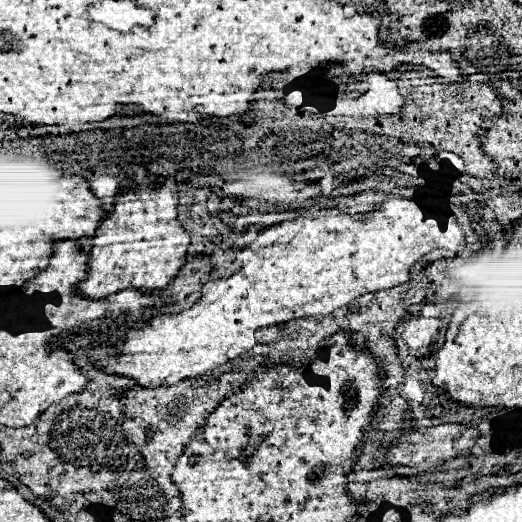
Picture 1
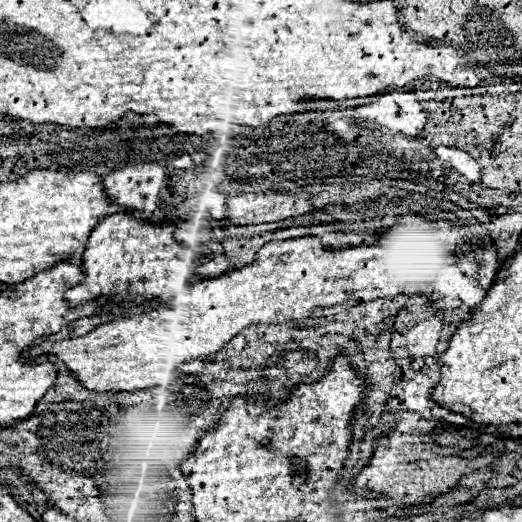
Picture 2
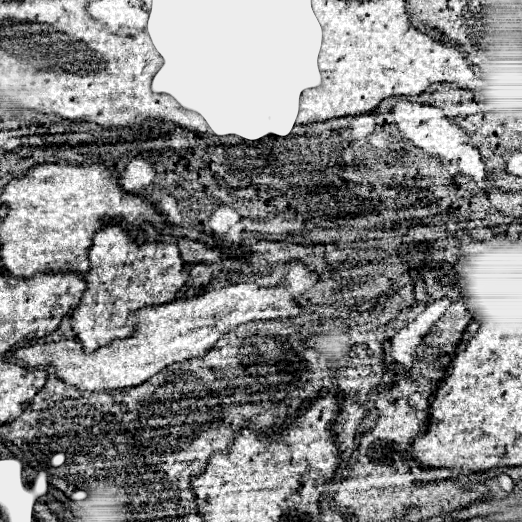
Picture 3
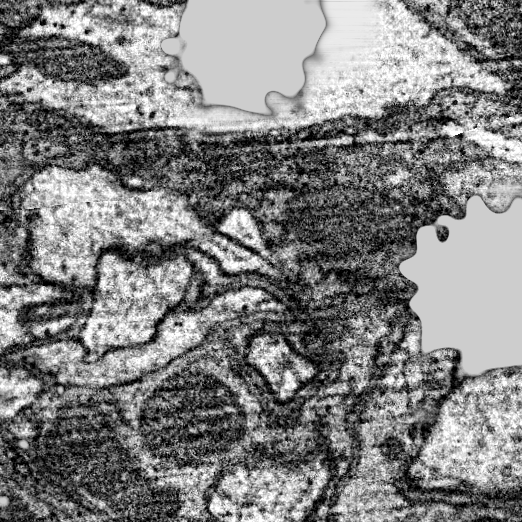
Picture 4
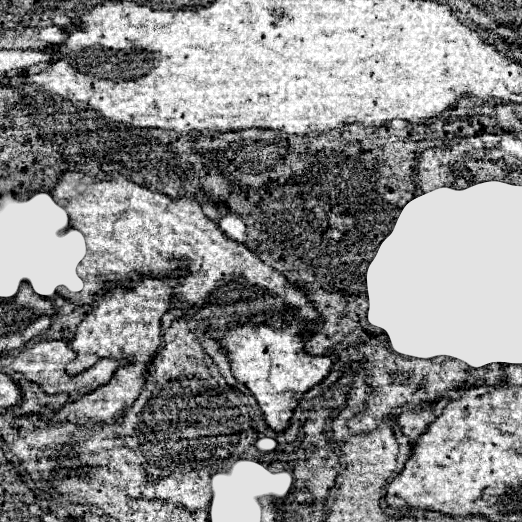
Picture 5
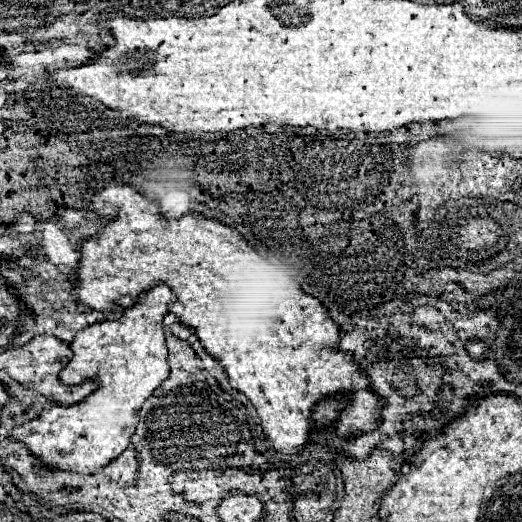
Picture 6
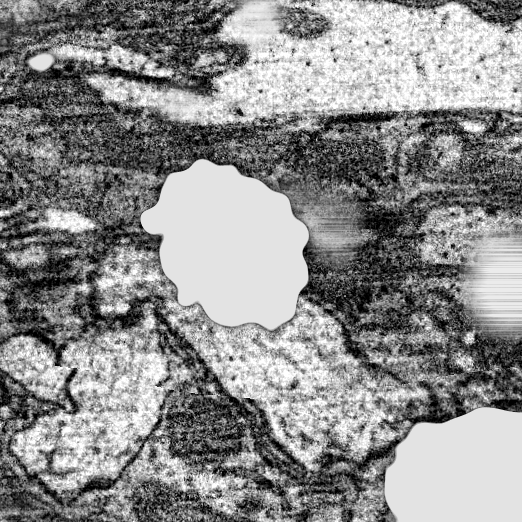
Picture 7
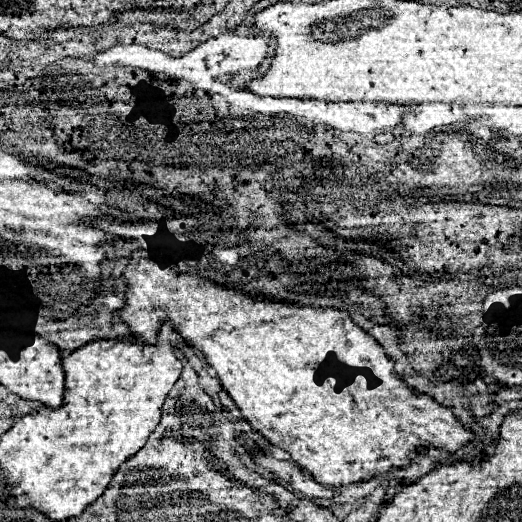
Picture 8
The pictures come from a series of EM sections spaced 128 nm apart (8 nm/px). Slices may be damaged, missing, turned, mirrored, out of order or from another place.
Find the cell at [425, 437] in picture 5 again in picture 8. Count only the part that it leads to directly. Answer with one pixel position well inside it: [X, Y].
[461, 521]

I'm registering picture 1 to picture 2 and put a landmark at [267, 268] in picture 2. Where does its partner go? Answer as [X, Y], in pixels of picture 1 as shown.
[264, 266]

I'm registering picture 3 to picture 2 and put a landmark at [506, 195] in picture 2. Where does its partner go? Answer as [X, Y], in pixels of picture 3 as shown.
[505, 200]

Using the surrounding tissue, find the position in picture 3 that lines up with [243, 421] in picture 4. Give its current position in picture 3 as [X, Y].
[236, 423]

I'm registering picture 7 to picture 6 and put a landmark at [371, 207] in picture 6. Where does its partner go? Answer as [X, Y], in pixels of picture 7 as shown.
[362, 207]

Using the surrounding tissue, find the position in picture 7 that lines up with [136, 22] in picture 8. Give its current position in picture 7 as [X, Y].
[127, 22]

